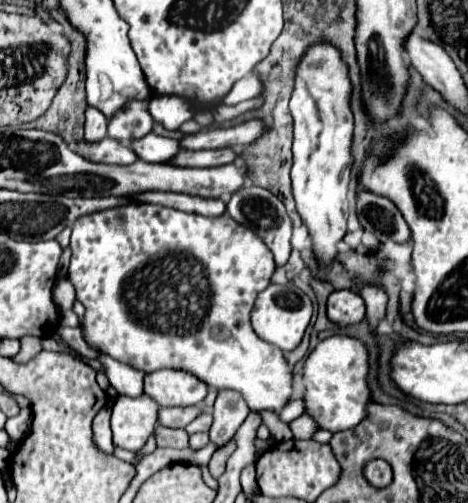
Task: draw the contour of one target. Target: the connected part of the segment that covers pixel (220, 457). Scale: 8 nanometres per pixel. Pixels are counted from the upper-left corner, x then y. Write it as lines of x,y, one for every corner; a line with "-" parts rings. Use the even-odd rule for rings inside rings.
230,441
226,447
218,449
218,451
212,455
212,459
210,459
210,463
208,463
208,469
210,469
210,475
212,475
212,477
218,479
218,477
226,471
226,459
232,455
234,449
236,449
236,441

